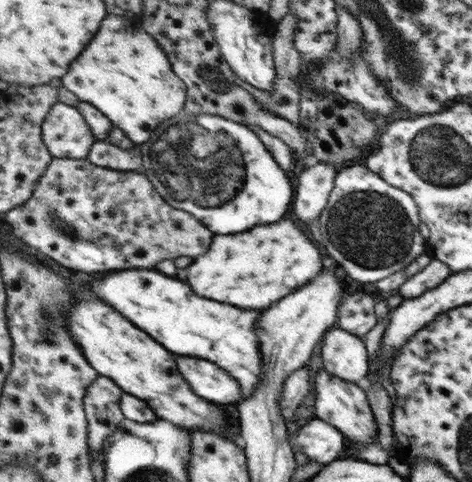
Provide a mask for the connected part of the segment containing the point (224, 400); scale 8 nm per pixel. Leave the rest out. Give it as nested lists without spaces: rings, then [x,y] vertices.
[[[182,356],[180,372],[184,372],[184,380],[196,388],[196,394],[204,396],[204,400],[210,400],[212,404],[238,404],[242,400],[240,383],[220,365]]]

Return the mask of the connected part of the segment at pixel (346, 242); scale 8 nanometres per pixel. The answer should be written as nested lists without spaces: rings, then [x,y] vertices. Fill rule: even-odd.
[[[348,165],[348,168],[338,169],[331,199],[328,199],[324,216],[320,216],[320,228],[312,228],[312,232],[316,232],[316,240],[324,244],[324,254],[332,256],[353,280],[375,283],[408,267],[426,251],[426,239],[419,231],[421,222],[417,201],[410,193],[396,188],[365,165]]]

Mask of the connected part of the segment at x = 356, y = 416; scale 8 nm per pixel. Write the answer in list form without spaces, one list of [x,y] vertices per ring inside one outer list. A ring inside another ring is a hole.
[[[320,369],[316,377],[316,417],[334,426],[340,433],[353,442],[362,444],[374,443],[377,440],[378,426],[375,416],[371,412],[364,386],[360,383],[348,382],[343,377],[330,373],[327,369]]]

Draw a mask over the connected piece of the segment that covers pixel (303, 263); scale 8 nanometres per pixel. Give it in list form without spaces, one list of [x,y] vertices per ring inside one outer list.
[[[280,220],[280,224],[264,224],[242,234],[216,236],[214,240],[212,252],[193,258],[187,266],[188,284],[200,296],[236,304],[236,308],[264,311],[314,280],[322,270],[320,250],[294,220]]]

